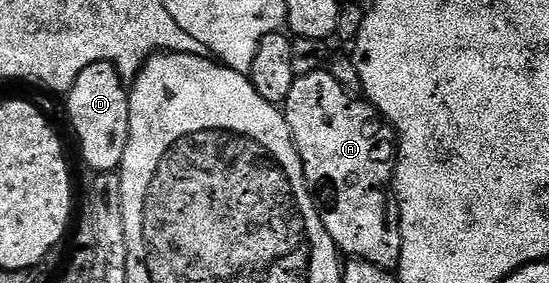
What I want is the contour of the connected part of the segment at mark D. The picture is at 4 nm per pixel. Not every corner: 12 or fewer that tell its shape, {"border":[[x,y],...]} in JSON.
{"border":[[84,66],[65,100],[91,173],[118,172],[130,137],[127,81]]}

